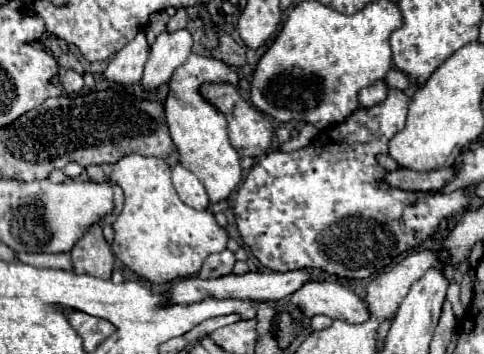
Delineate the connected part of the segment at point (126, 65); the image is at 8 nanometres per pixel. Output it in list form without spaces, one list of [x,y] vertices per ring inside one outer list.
[[[138,32],[132,42],[128,42],[108,64],[104,76],[118,84],[134,84],[142,80],[144,64],[150,54],[150,44],[146,32]]]

